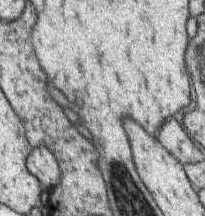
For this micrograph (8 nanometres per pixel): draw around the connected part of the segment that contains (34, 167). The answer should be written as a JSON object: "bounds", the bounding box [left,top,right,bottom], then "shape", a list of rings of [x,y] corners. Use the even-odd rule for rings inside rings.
{"bounds":[26,147,61,190],"shape":[[[46,147],[32,149],[26,164],[33,174],[48,190],[53,189],[61,179],[61,168],[57,158]]]}

